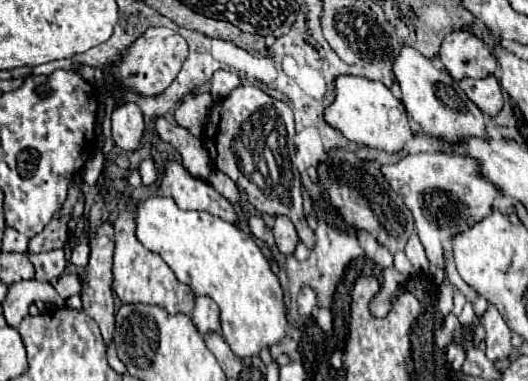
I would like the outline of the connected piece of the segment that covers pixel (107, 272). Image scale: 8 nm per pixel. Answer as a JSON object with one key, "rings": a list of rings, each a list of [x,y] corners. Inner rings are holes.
{"rings":[[[103,223],[97,229],[95,239],[91,239],[89,245],[91,245],[89,265],[85,267],[85,273],[81,277],[83,311],[99,323],[105,345],[109,345],[113,341],[113,331],[115,331],[115,309],[113,309],[113,291],[111,291],[111,263],[113,263],[113,227],[111,227],[111,223]]]}

